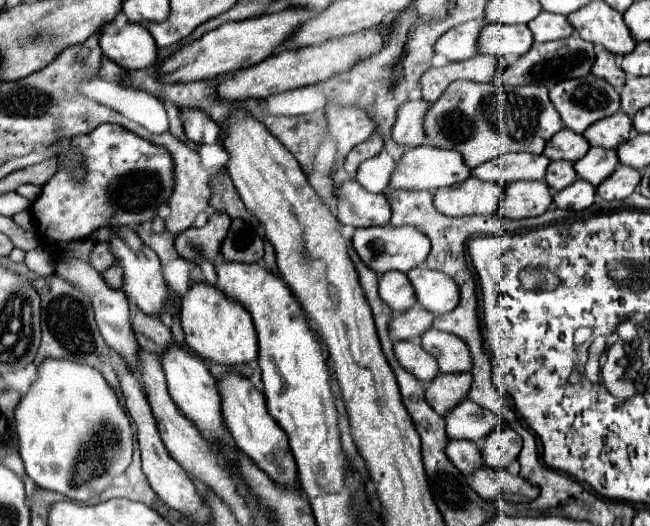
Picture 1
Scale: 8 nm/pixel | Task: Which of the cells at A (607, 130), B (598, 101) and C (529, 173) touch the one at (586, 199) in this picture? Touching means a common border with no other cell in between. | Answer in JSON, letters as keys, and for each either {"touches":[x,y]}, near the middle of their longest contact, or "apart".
{"A":"apart","B":"apart","C":"apart"}

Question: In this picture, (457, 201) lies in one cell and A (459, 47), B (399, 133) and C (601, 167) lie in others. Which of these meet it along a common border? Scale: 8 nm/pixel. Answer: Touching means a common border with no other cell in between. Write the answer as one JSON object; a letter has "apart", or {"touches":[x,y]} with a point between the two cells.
{"A":"apart","B":"apart","C":"apart"}

